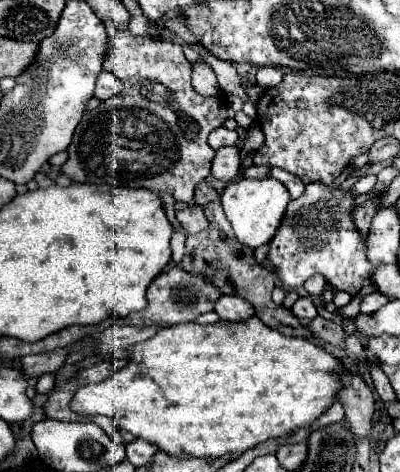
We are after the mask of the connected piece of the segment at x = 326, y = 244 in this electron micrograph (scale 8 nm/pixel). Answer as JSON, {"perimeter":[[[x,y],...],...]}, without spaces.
{"perimeter":[[[307,184],[301,198],[289,202],[283,222],[269,242],[267,260],[277,270],[285,288],[301,288],[313,274],[325,276],[325,280],[351,296],[355,296],[363,282],[377,270],[367,258],[367,236],[353,224],[353,204],[357,194],[351,188]]]}

